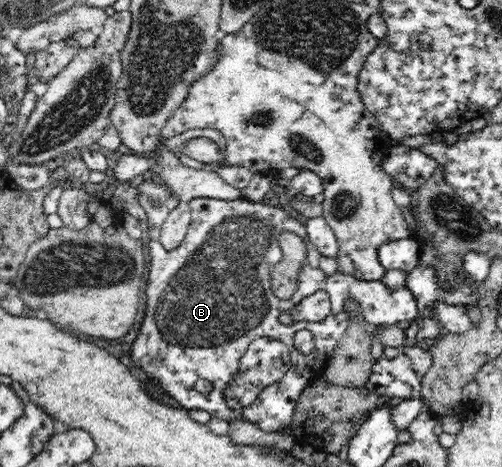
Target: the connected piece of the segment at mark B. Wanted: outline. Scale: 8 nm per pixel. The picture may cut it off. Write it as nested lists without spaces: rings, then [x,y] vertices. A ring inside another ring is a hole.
[[[122,150],[114,166],[114,176],[126,182],[135,176],[147,175],[145,182],[139,185],[137,202],[145,209],[148,218],[149,252],[151,257],[151,271],[147,287],[144,294],[147,296],[147,311],[141,330],[130,347],[130,357],[135,366],[142,368],[151,381],[159,383],[166,394],[179,402],[180,406],[187,410],[206,410],[211,416],[221,418],[228,423],[233,420],[248,420],[255,422],[265,432],[275,432],[288,430],[292,421],[293,413],[301,392],[310,386],[318,377],[323,376],[324,368],[339,338],[347,332],[351,326],[351,319],[345,311],[344,302],[353,299],[361,308],[361,315],[373,326],[381,325],[402,325],[411,321],[417,321],[423,314],[423,309],[419,306],[413,293],[403,286],[401,289],[391,291],[380,281],[361,281],[353,276],[335,273],[326,275],[323,270],[307,268],[301,270],[298,279],[298,288],[291,299],[279,299],[271,289],[270,267],[278,264],[282,260],[282,250],[279,247],[279,234],[292,232],[303,239],[306,248],[313,250],[313,262],[319,262],[321,254],[313,246],[311,239],[306,233],[305,225],[293,214],[287,213],[280,205],[265,204],[263,202],[253,202],[241,196],[235,200],[223,200],[216,198],[192,198],[189,202],[191,209],[191,224],[188,226],[187,234],[183,242],[175,250],[167,251],[160,241],[160,230],[168,214],[180,201],[175,193],[163,181],[153,175],[151,170],[157,164],[158,155],[139,155],[127,153]],[[324,290],[330,295],[332,314],[324,322],[303,322],[295,324],[282,324],[279,321],[280,315],[286,311],[291,311],[295,304],[299,304],[304,298],[308,298],[316,291]],[[299,330],[309,330],[317,340],[317,349],[311,354],[303,354],[294,347],[294,334]],[[259,337],[271,337],[279,340],[289,347],[290,367],[280,382],[275,382],[271,386],[261,390],[256,401],[248,407],[241,409],[229,408],[225,403],[224,391],[234,380],[235,374],[240,370],[239,360],[245,354],[248,346]]]

